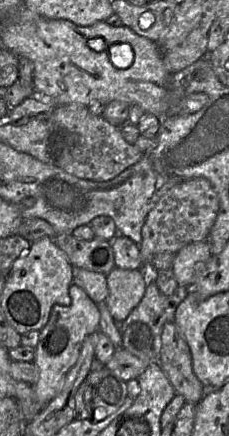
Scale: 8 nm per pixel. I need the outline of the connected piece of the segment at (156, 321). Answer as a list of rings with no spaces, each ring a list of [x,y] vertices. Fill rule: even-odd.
[[[150,282],[140,303],[123,321],[125,326],[136,321],[149,326],[155,340],[155,360],[160,348],[163,327],[168,322],[174,322],[176,309],[186,296],[187,287],[178,287],[173,294],[164,295],[155,282]]]

